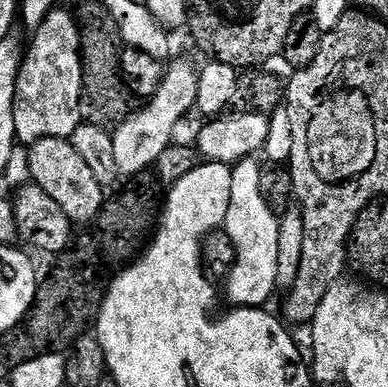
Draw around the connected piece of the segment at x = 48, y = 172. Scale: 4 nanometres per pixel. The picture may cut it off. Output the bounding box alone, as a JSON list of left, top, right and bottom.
[29,137,105,224]

